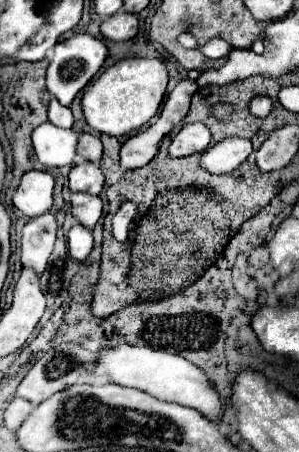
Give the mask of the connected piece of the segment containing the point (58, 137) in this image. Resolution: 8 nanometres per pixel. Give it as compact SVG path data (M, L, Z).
M45 121L43 125L33 129L31 141L37 159L45 167L71 165L75 159L77 133L73 129L63 129L53 125L51 121Z

